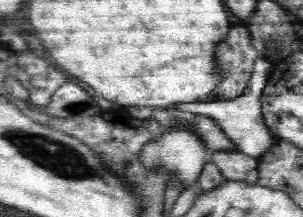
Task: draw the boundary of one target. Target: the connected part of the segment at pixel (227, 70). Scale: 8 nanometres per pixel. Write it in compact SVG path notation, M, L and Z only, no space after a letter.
M235 24L217 50L223 76L219 76L219 84L212 89L209 98L224 101L241 96L250 83L257 57L257 51L249 38L249 29Z

